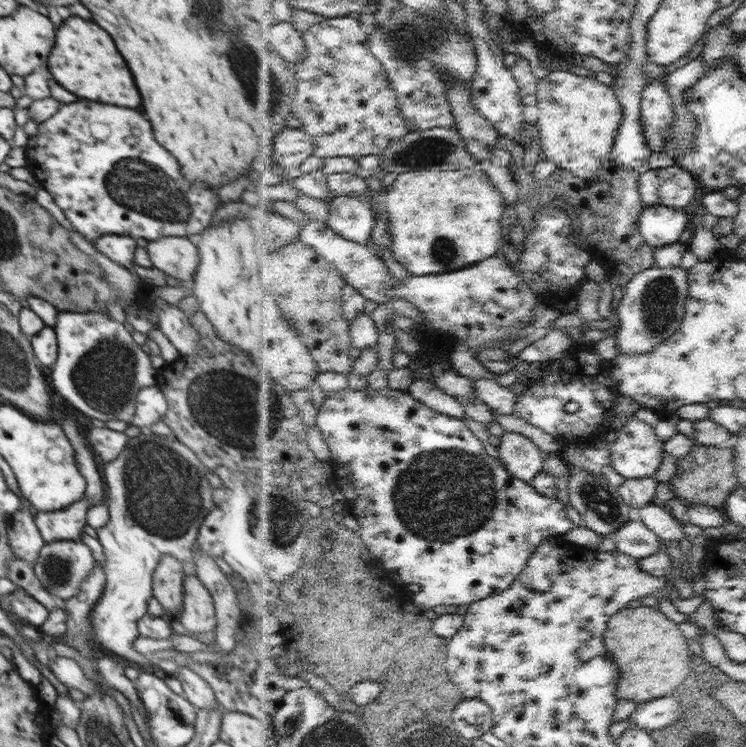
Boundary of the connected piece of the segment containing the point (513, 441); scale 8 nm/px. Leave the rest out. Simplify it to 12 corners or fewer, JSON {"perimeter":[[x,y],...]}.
{"perimeter":[[505,432],[498,459],[532,484],[544,470],[542,449],[526,435]]}

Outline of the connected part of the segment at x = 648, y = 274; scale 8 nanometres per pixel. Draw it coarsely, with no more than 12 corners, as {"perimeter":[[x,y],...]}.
{"perimeter":[[654,266],[619,305],[621,354],[655,352],[682,329],[690,273]]}

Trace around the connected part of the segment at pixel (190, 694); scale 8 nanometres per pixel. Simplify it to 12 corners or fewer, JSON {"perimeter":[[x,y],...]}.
{"perimeter":[[190,667],[172,676],[184,697],[199,709],[214,709],[217,698],[204,678]]}

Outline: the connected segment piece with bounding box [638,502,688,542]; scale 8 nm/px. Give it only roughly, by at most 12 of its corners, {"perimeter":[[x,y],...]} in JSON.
{"perimeter":[[652,502],[642,520],[664,541],[686,540],[669,507]]}

